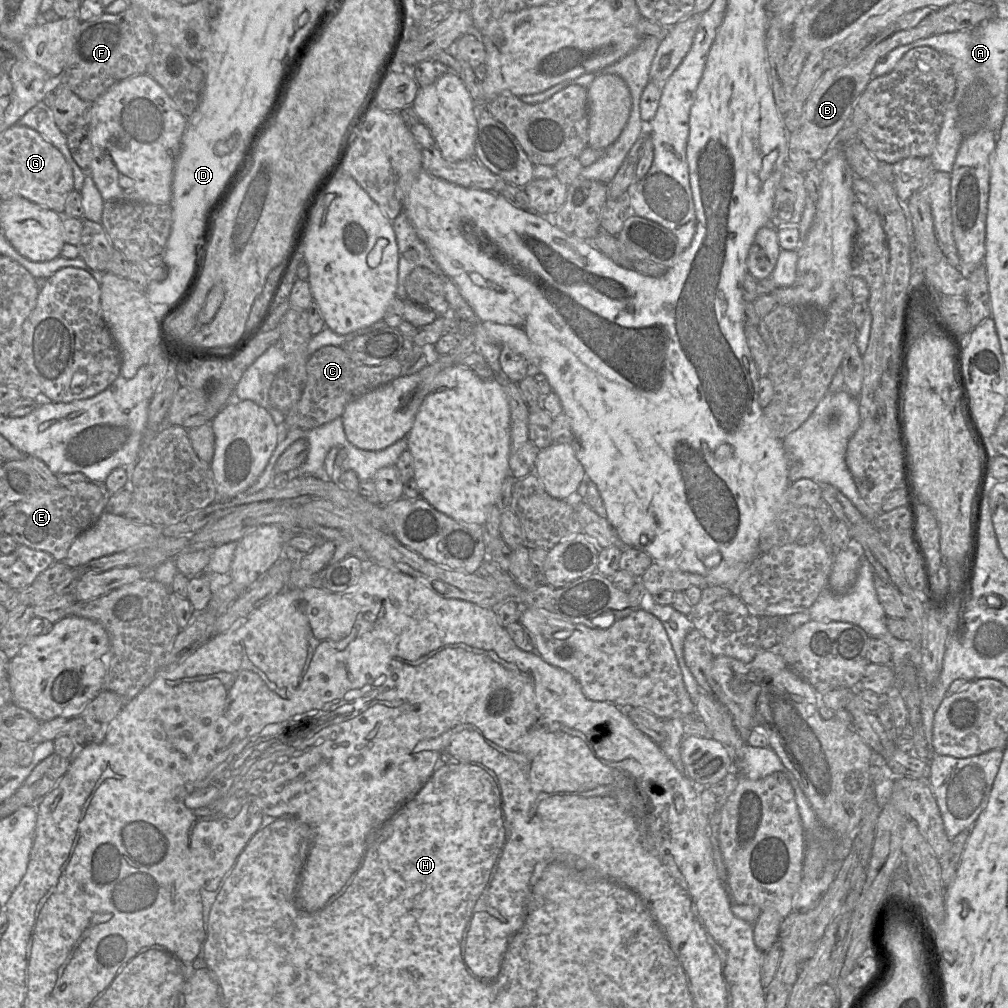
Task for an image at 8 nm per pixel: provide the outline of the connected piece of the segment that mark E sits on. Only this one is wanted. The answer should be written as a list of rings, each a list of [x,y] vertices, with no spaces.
[[[90,480],[68,487],[45,491],[37,490],[30,497],[19,501],[11,537],[21,545],[45,551],[53,556],[56,562],[62,562],[74,540],[90,528],[105,511],[108,494],[103,484]]]

